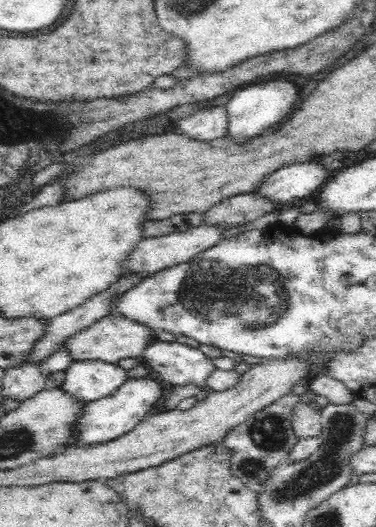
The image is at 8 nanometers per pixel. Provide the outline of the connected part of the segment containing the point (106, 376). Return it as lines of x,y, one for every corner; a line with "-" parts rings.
73,361
71,366
65,371
63,384
60,385
60,390
65,395
71,397
80,403
91,403
101,398
111,396
117,388
123,386
128,380
127,371
119,365
106,364
99,361

